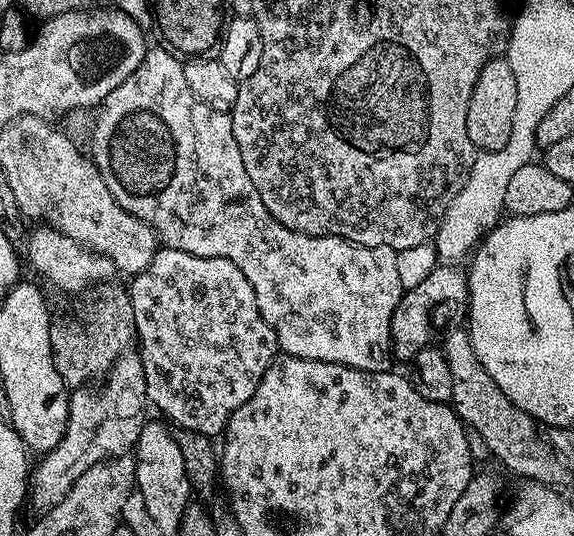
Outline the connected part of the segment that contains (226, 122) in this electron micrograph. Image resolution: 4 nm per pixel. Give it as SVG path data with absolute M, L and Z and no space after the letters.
M151 46L147 50L144 61L124 82L116 85L112 93L103 99L97 108L98 116L94 119L94 132L90 135L90 151L99 175L103 178L108 192L132 217L136 217L142 223L146 223L157 235L163 244L172 249L180 249L184 253L192 253L196 257L224 257L248 277L248 285L256 293L256 305L260 305L260 313L278 338L279 348L285 354L304 357L312 361L332 361L355 367L361 371L389 371L392 364L392 338L390 326L396 313L396 305L402 300L404 288L400 281L400 272L396 269L396 257L398 252L391 247L365 247L359 243L353 243L347 239L341 239L335 235L305 235L299 231L288 229L268 213L268 209L262 200L262 194L252 185L252 177L248 177L248 169L244 169L244 161L240 157L240 145L236 145L236 137L232 133L232 121L229 114L224 111L212 109L207 103L202 103L188 89L188 80L184 78L183 60L175 52L165 46Z

